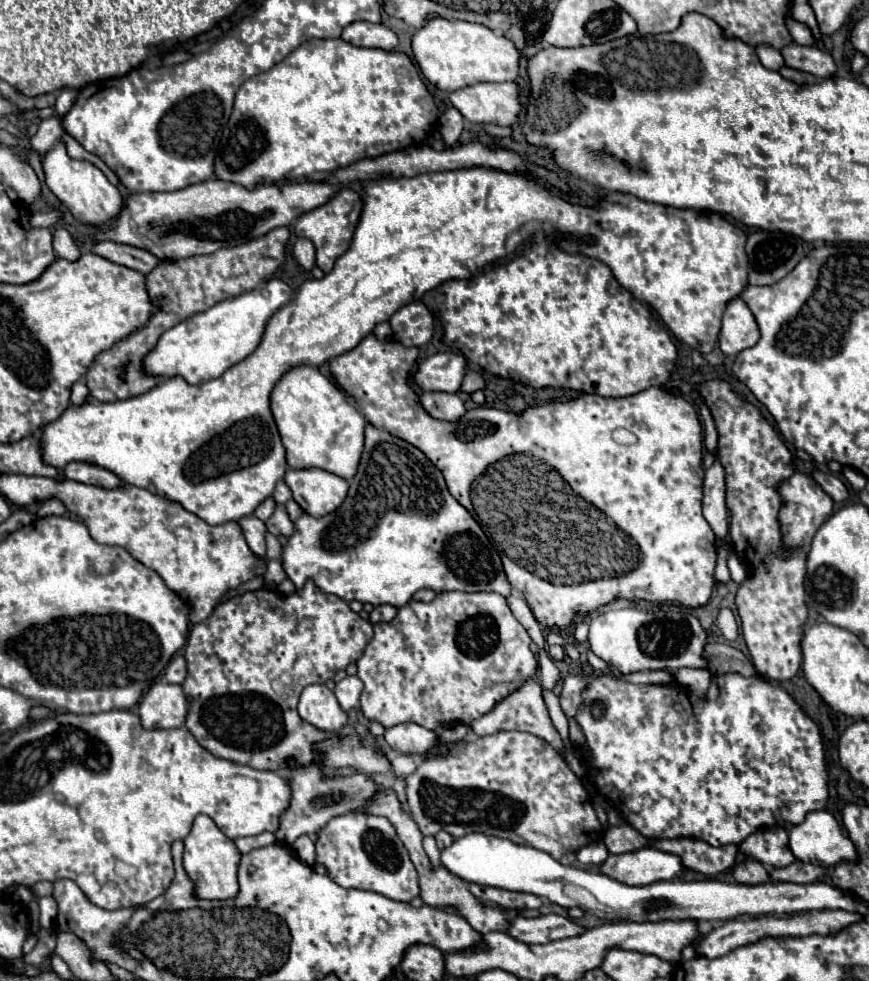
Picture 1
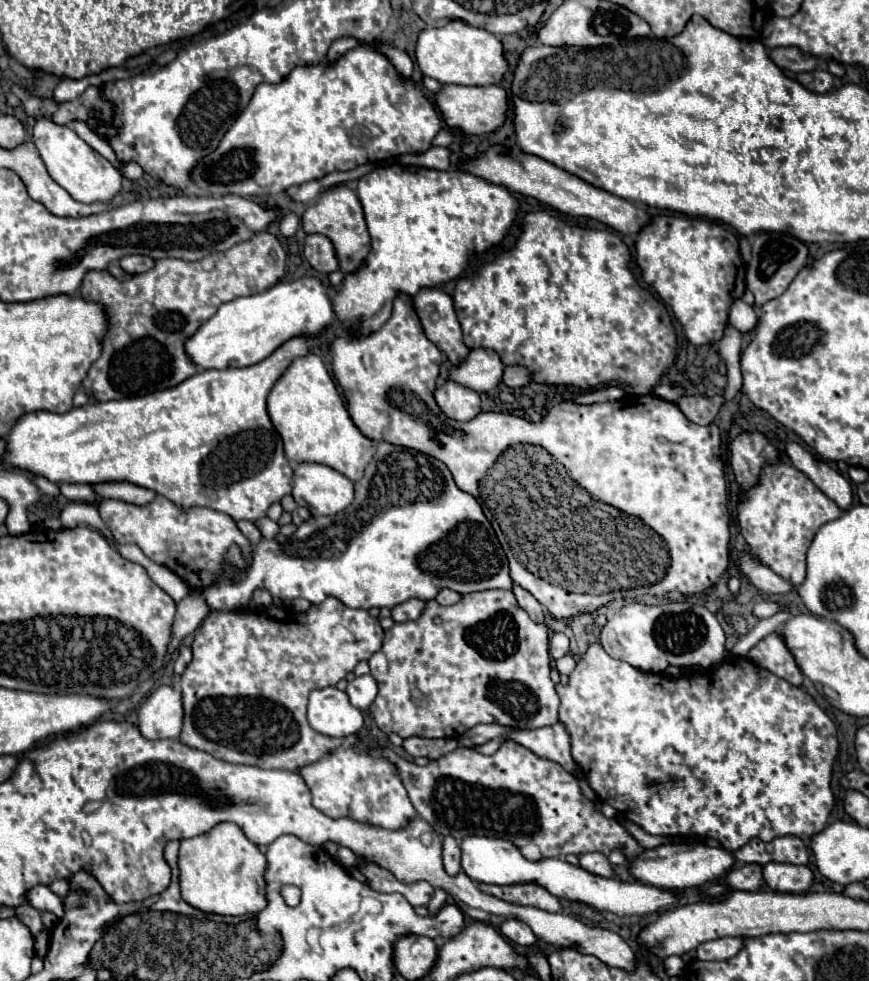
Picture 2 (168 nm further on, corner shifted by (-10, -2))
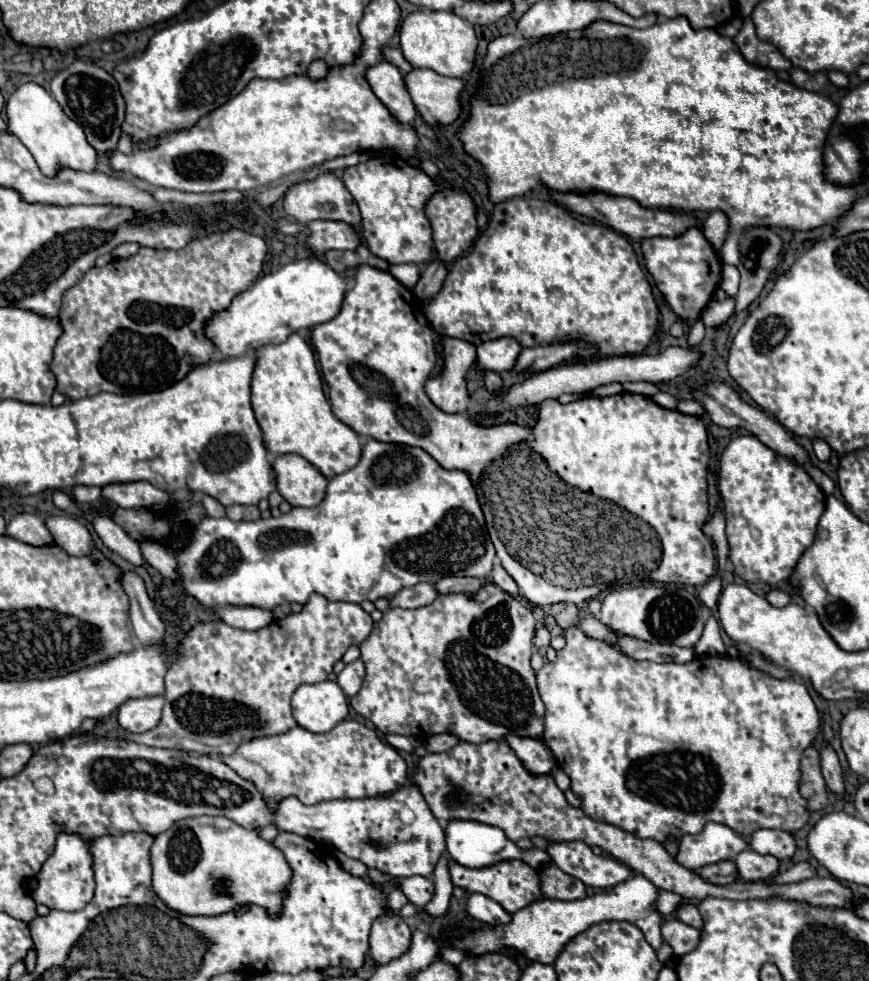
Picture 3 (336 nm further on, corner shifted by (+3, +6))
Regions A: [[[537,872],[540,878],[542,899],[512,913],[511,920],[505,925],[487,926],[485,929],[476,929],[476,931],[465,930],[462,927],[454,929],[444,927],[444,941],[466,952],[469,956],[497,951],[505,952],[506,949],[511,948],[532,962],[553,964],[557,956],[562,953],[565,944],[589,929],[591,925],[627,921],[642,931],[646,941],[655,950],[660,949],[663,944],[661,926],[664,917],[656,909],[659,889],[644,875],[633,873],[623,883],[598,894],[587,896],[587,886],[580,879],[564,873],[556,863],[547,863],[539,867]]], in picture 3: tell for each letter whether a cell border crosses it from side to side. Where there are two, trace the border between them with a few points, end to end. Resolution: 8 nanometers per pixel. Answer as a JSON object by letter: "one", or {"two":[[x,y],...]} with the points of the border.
{"A":{"two":[[586,896],[566,901],[559,898],[543,898]]}}

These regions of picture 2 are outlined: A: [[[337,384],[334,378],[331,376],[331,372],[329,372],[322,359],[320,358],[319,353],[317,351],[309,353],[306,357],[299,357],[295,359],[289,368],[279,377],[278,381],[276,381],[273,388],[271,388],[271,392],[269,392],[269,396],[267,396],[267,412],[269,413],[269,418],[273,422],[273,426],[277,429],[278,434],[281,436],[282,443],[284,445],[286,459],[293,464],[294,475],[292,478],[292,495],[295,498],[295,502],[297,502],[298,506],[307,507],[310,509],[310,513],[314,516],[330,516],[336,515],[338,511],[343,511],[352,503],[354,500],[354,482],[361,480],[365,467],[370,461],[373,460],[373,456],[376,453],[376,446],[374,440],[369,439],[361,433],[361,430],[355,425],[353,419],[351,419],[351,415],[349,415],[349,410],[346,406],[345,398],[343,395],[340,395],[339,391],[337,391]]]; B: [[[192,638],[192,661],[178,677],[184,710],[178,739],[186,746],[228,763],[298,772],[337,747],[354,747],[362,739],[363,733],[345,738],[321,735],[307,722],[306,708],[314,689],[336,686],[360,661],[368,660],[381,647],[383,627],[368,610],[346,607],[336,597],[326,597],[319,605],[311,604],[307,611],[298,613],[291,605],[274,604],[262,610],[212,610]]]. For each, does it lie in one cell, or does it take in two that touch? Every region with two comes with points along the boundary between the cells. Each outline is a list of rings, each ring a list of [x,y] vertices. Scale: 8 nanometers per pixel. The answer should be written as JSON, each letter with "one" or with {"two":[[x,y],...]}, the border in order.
{"A":{"two":[[293,465],[299,462],[318,462],[338,470],[353,482]]},"B":"one"}

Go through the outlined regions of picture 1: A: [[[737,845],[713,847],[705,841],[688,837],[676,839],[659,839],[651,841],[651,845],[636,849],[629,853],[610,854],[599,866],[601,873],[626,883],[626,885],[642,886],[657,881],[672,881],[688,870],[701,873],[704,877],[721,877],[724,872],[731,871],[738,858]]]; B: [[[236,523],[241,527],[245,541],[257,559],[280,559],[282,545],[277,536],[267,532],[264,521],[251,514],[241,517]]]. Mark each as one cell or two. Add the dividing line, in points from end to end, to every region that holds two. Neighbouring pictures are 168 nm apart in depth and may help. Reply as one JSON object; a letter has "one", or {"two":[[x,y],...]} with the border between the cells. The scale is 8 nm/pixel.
{"A":{"two":[[651,845],[668,852],[675,852],[688,869]]},"B":{"two":[[266,531],[264,538],[265,556],[267,559]]}}

